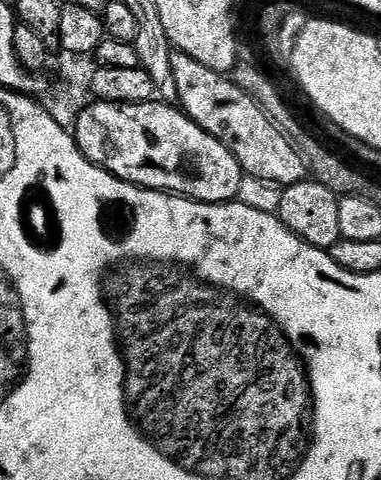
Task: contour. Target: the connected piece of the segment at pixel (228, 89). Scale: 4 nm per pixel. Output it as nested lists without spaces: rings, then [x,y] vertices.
[[[171,53],[170,64],[172,80],[176,80],[177,105],[182,113],[236,156],[245,177],[271,182],[279,188],[307,181],[306,161],[294,143],[262,111],[257,100],[234,83],[233,77],[218,74],[187,54]]]

